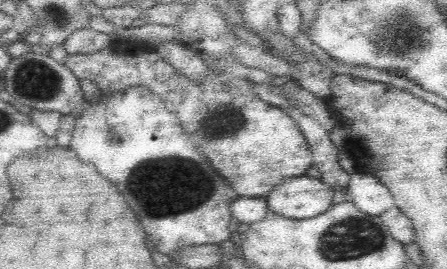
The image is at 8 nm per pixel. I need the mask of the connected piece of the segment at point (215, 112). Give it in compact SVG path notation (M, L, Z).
M109 47L94 54L67 55L64 65L71 69L79 80L91 80L103 95L126 91L136 86L147 87L159 95L165 101L165 107L177 116L181 126L193 138L197 150L203 152L207 161L213 164L215 170L219 170L219 174L227 180L227 185L233 188L239 197L266 199L267 194L283 179L303 176L305 170L312 165L311 149L297 123L286 111L261 100L252 91L253 82L247 78L235 78L218 68L209 68L201 80L191 80L161 59L157 52L125 56L113 53Z

